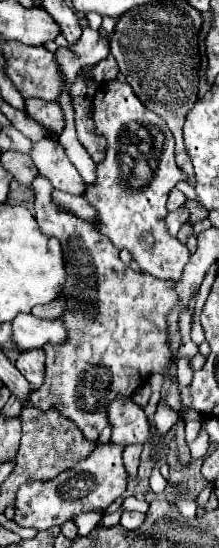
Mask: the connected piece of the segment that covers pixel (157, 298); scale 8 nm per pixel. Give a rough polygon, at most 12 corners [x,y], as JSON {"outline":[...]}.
{"outline":[[33,180],[61,240],[67,338],[29,398],[95,442],[169,362],[175,282],[135,272]]}

